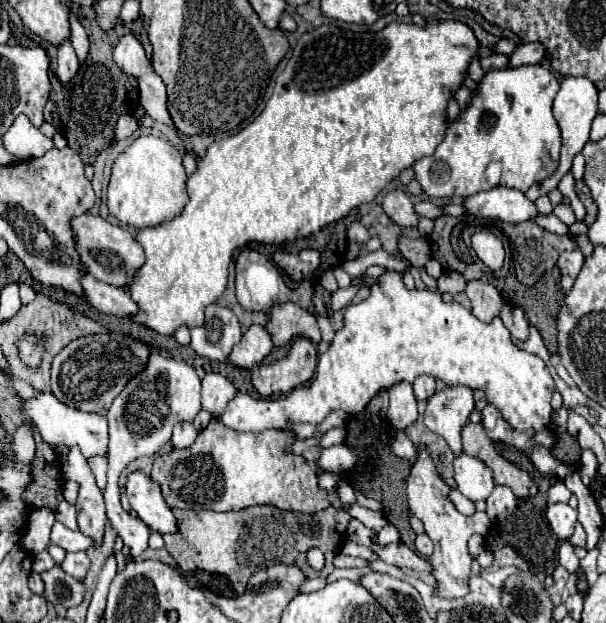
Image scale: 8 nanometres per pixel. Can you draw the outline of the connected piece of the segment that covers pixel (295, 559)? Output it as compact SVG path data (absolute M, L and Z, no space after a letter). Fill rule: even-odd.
M250 506L238 512L212 512L212 510L196 510L173 508L178 518L180 532L166 534L166 550L174 556L176 564L184 572L206 570L212 574L224 574L230 582L234 582L236 594L242 594L246 582L252 574L272 564L296 564L304 570L306 576L328 576L334 570L334 556L346 542L346 528L350 522L350 514L336 508L326 508L316 514L296 514L282 512L274 506ZM310 548L320 548L326 556L324 570L312 570L306 560L306 552Z

